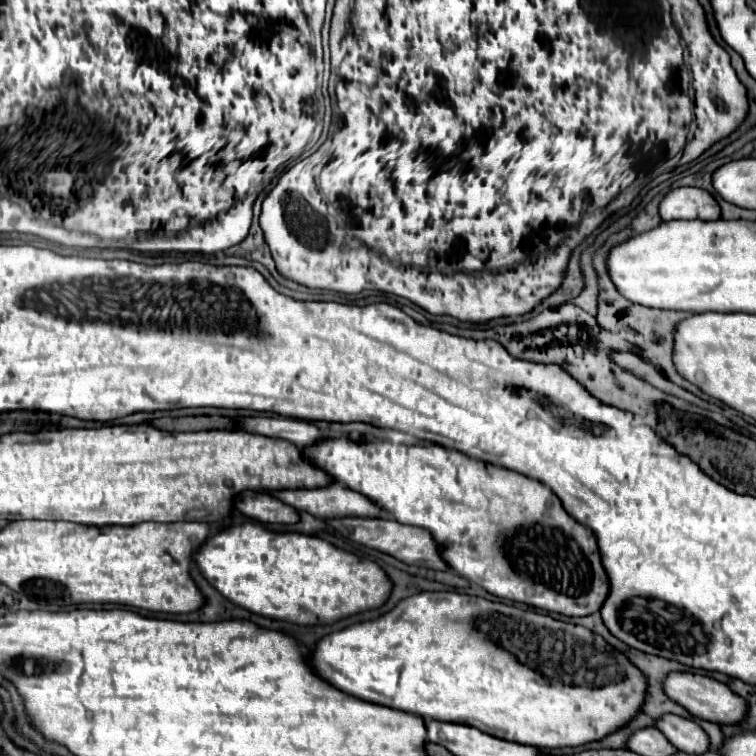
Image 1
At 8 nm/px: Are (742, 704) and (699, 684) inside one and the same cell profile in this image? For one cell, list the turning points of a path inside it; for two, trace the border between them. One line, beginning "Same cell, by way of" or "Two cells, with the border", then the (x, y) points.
Same cell, by way of (718, 701)

